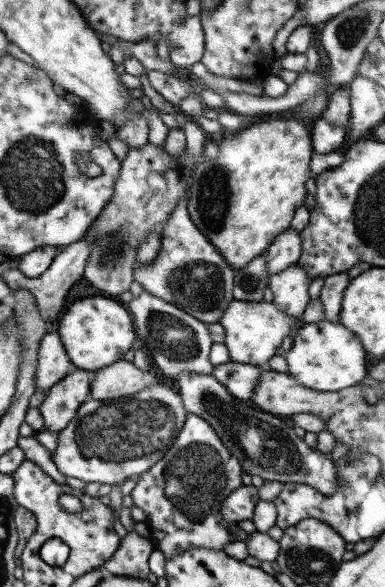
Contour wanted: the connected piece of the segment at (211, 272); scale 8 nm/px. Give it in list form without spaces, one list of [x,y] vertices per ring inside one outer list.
[[[188,200],[176,207],[161,236],[162,248],[156,263],[145,268],[138,265],[135,280],[150,294],[178,305],[205,323],[220,321],[235,300],[234,288],[237,270],[234,270],[218,249],[208,240],[192,220]]]

